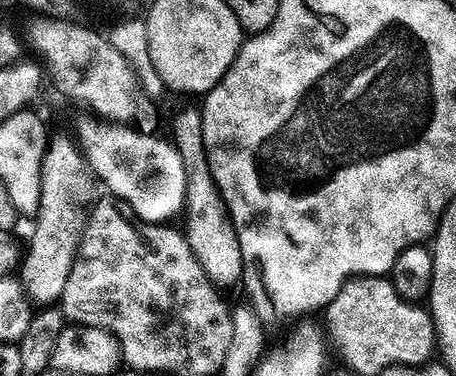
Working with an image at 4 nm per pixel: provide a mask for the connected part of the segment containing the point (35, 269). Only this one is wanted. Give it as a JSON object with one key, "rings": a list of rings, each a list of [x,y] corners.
{"rings":[[[57,135],[54,139],[52,136],[41,162],[41,208],[35,216],[37,224],[29,239],[29,251],[27,247],[19,264],[21,287],[33,305],[53,305],[60,300],[85,228],[87,211],[81,208],[81,202],[89,195],[91,175],[80,146],[70,136],[69,139],[65,135]]]}

